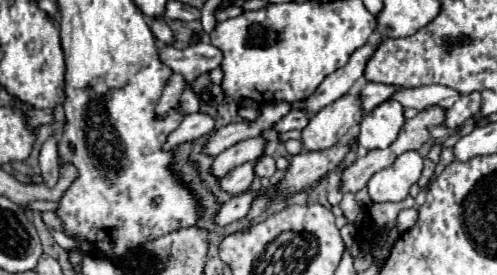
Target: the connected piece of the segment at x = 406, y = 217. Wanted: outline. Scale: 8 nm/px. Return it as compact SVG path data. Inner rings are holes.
M410 208L410 210L402 210L398 214L398 232L406 232L408 228L412 228L412 224L416 224L416 216L418 216L418 210L416 208Z

